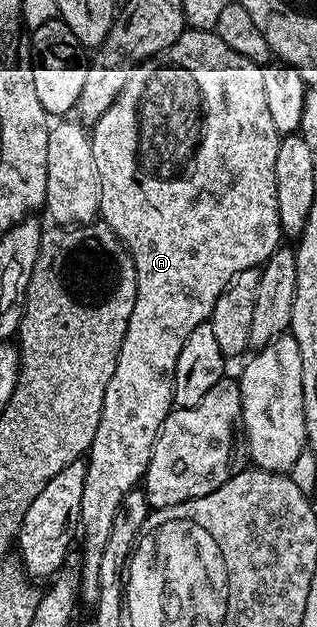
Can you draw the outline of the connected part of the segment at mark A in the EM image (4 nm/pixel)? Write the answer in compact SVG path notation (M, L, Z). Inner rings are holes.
M186 28L185 33L177 42L171 47L167 47L162 53L155 57L149 58L147 61L142 61L140 65L130 71L127 83L123 83L123 91L119 91L119 95L115 99L115 103L111 103L111 107L107 107L107 111L103 113L96 124L91 127L91 151L95 151L95 168L99 171L99 183L101 184L101 212L99 214L100 220L104 221L106 225L111 227L111 231L115 231L115 235L125 245L125 250L130 253L135 263L135 271L137 272L137 294L135 295L135 307L131 311L131 319L127 323L127 335L123 335L123 343L119 351L119 359L115 363L115 375L111 375L111 383L107 383L107 395L103 395L103 415L99 419L99 431L95 431L95 439L91 443L87 454L87 464L85 470L87 471L87 479L83 483L83 507L81 508L81 524L79 526L80 536L85 536L85 542L81 545L81 561L79 560L79 568L81 570L81 601L84 604L89 604L89 607L96 606L99 599L99 567L103 564L103 551L107 548L107 543L111 539L111 523L115 523L115 515L119 511L119 507L123 503L123 499L131 490L138 488L144 482L145 472L151 463L151 451L155 451L155 443L157 437L161 434L163 423L167 419L167 415L175 408L173 404L173 380L175 379L175 363L179 359L179 351L183 351L183 343L187 343L187 335L191 335L191 331L195 331L195 327L206 324L208 322L211 311L215 307L215 299L219 299L219 295L223 295L223 291L227 287L227 283L231 283L231 279L235 279L235 275L239 275L239 271L247 271L248 269L256 269L265 264L265 260L278 249L282 244L283 234L281 232L281 224L279 223L279 207L275 199L275 155L279 155L279 143L281 137L279 136L274 123L271 121L270 110L267 107L266 91L263 88L263 68L258 62L247 59L243 55L239 55L235 51L231 51L231 47L227 47L227 43L223 43L223 39L217 37L216 32L207 29L190 29Z

